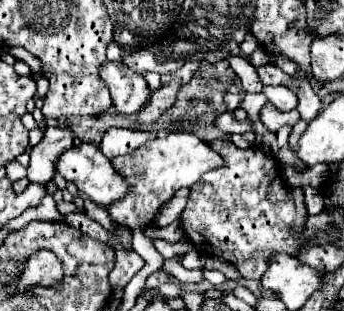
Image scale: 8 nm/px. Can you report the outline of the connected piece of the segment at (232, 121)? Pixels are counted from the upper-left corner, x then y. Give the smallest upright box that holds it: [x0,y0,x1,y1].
[217,112,253,134]

